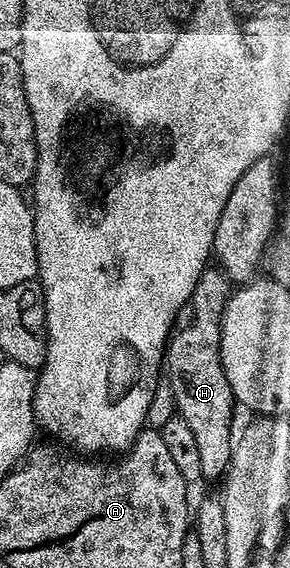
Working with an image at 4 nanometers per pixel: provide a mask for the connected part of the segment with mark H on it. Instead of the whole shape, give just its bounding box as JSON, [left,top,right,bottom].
[164,268,236,479]

